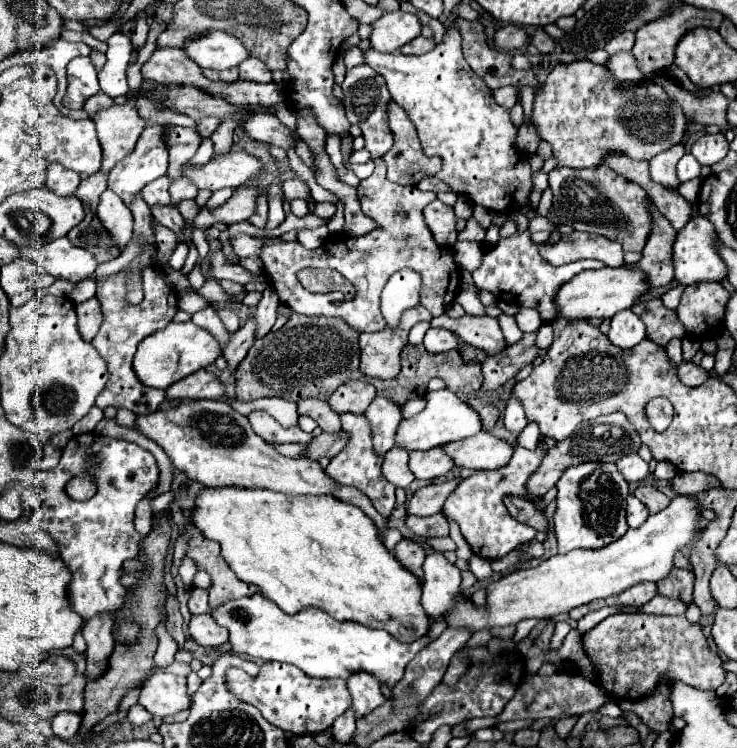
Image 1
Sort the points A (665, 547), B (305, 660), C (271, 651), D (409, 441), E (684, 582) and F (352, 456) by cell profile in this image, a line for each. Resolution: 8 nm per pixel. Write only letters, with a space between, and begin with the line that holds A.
A
B C
D
E
F

